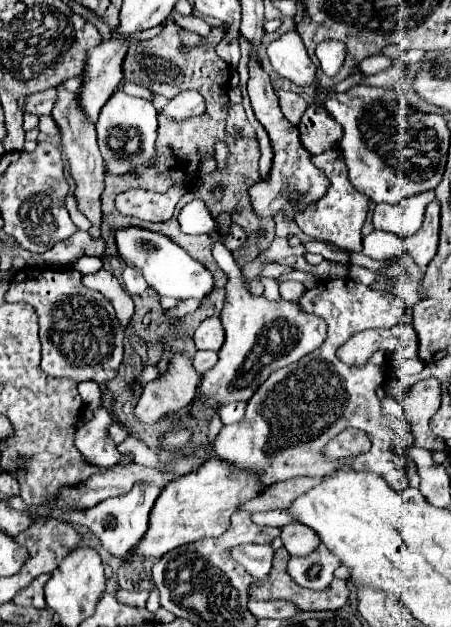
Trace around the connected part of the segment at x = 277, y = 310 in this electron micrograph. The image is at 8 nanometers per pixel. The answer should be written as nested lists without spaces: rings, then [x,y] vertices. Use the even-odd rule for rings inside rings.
[[[214,241],[213,258],[228,277],[227,300],[225,300],[225,306],[221,310],[221,322],[225,326],[225,344],[219,350],[217,364],[203,374],[203,380],[201,380],[201,386],[199,386],[201,388],[201,410],[225,406],[225,404],[231,404],[231,402],[247,402],[255,394],[255,390],[269,378],[269,374],[273,370],[289,366],[289,364],[301,360],[305,354],[317,350],[323,344],[323,338],[325,338],[325,332],[327,332],[325,330],[327,324],[323,320],[319,320],[319,316],[303,314],[297,304],[291,304],[291,302],[285,302],[285,300],[269,302],[263,296],[261,298],[251,296],[249,290],[247,290],[248,283],[245,281],[240,267],[232,254],[228,253],[231,252],[223,244]]]

